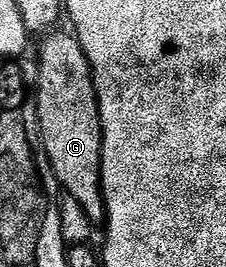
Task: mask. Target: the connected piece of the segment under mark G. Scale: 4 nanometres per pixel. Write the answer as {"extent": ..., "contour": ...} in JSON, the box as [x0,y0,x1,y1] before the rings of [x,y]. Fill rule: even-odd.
{"extent":[35,29,107,224],"contour":[[[56,29],[42,39],[43,47],[37,57],[37,89],[35,107],[39,113],[39,135],[55,178],[59,181],[63,194],[73,196],[81,208],[85,208],[85,216],[93,224],[106,219],[107,205],[103,199],[103,125],[99,115],[99,97],[95,91],[95,74],[91,70],[89,60],[81,48],[74,33]]]}

